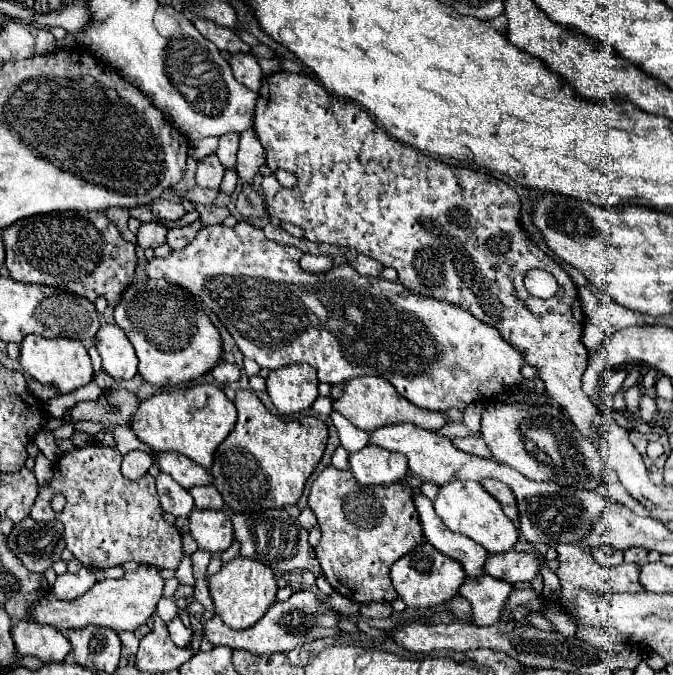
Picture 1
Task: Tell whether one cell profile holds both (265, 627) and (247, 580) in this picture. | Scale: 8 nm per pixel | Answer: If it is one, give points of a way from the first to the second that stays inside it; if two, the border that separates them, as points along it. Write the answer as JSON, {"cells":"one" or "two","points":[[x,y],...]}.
{"cells":"two","points":[[216,615],[220,615],[224,624],[227,624],[230,628],[245,630],[256,624],[268,611],[268,608],[277,601]]}

